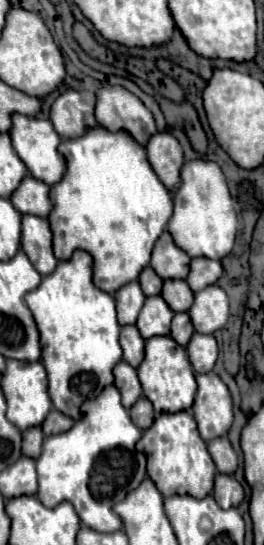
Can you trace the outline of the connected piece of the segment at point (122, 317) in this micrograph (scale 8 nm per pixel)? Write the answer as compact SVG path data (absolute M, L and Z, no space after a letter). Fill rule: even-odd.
M132 281L132 283L124 285L124 289L118 289L114 293L114 299L116 299L118 323L120 325L134 325L142 305L144 305L144 299L146 299L146 295L140 289L140 283Z

